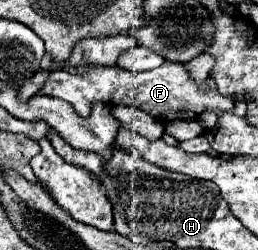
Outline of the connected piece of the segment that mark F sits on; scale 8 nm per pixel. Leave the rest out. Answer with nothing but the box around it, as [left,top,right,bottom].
[42,62,234,122]

